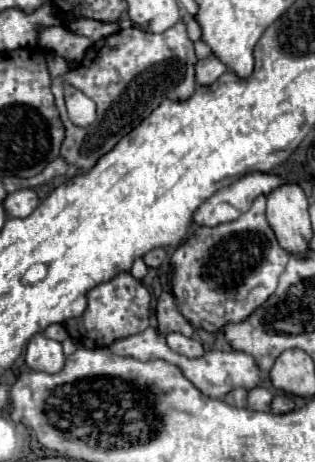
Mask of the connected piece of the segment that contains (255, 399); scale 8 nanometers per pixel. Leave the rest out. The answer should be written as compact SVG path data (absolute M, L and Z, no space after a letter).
M255 387L249 391L249 409L253 411L271 411L273 395L265 387Z

